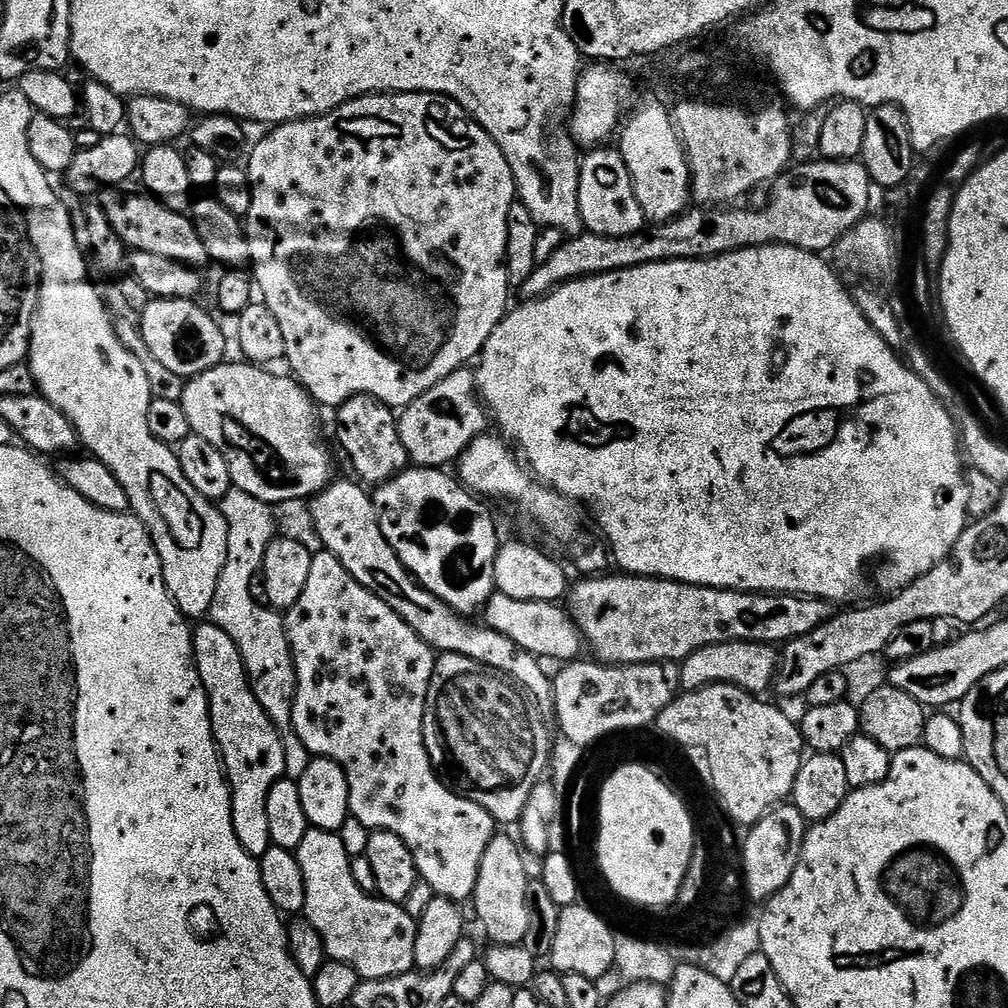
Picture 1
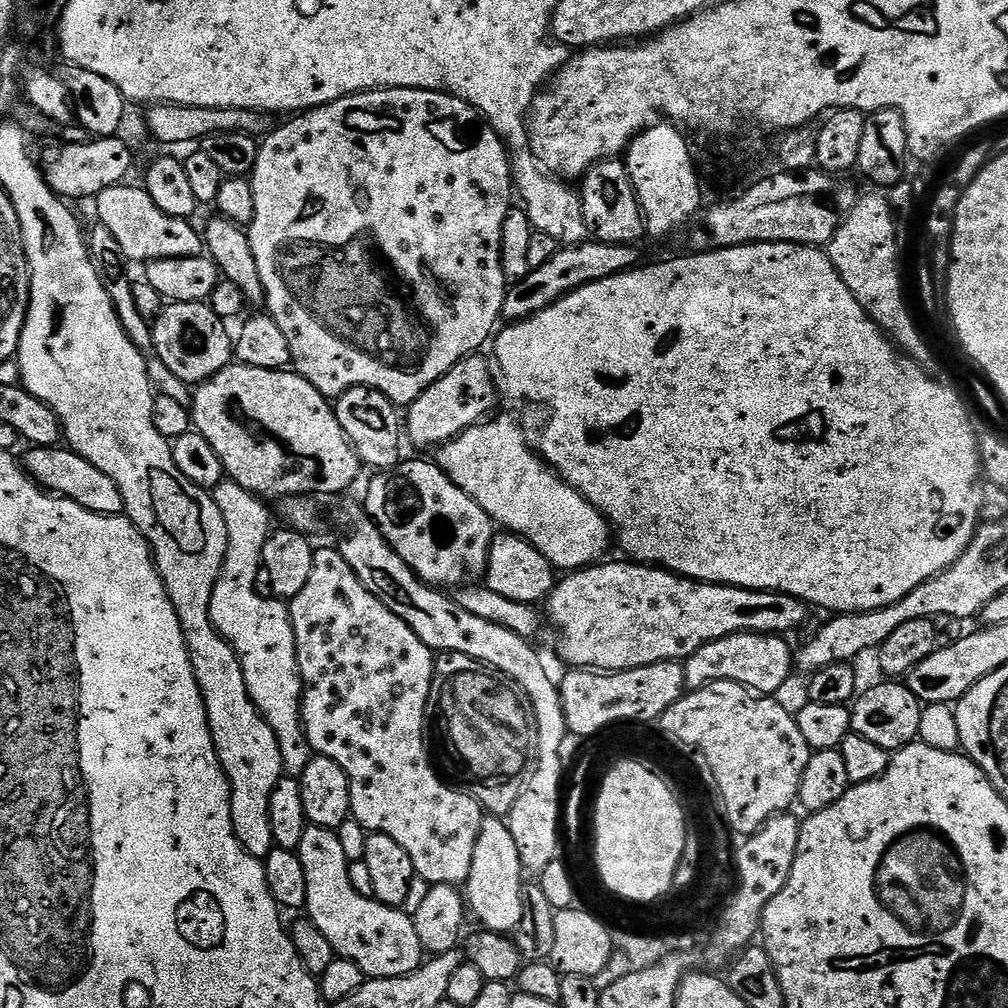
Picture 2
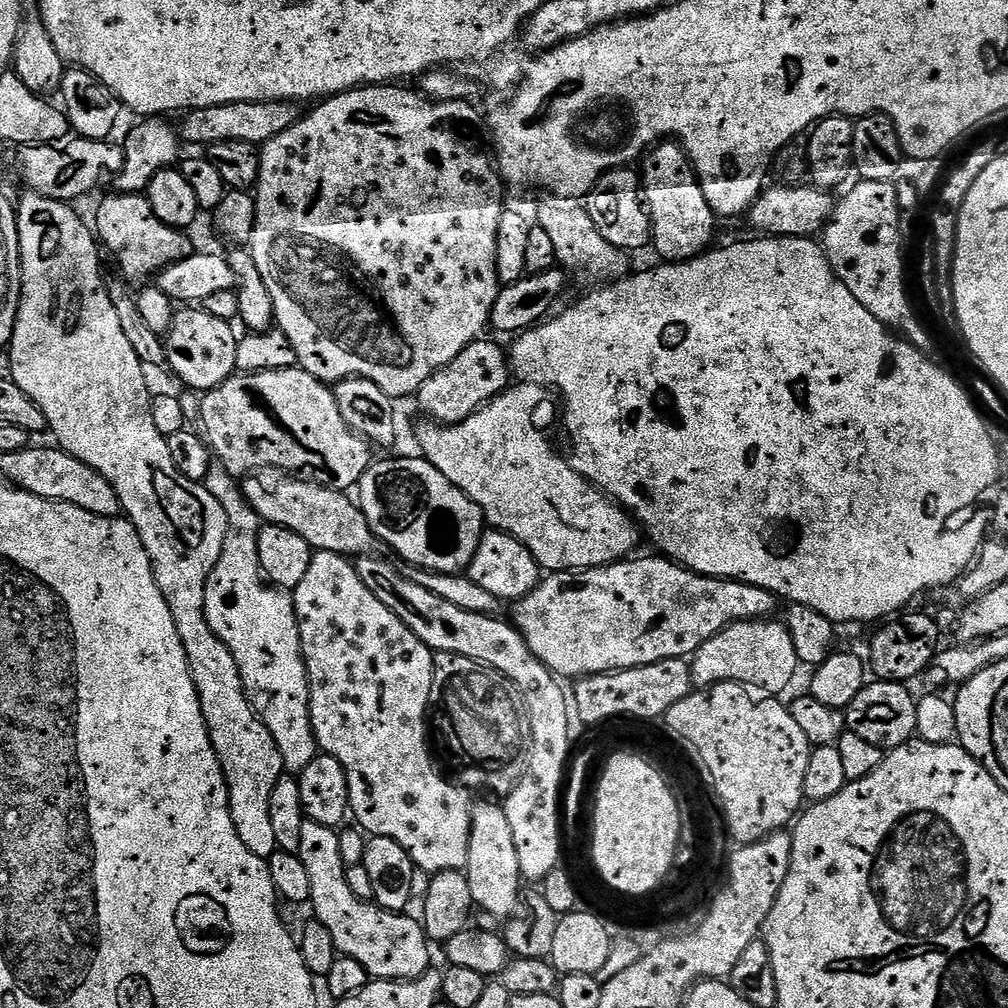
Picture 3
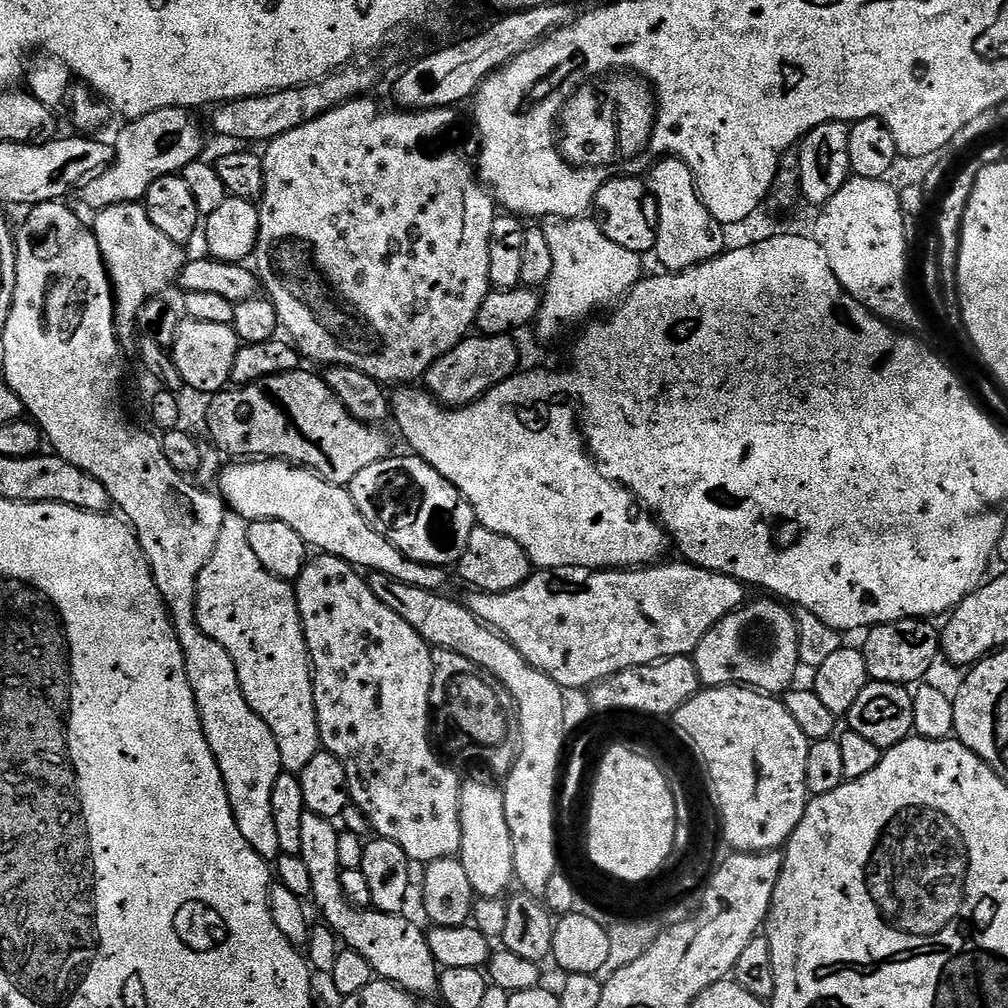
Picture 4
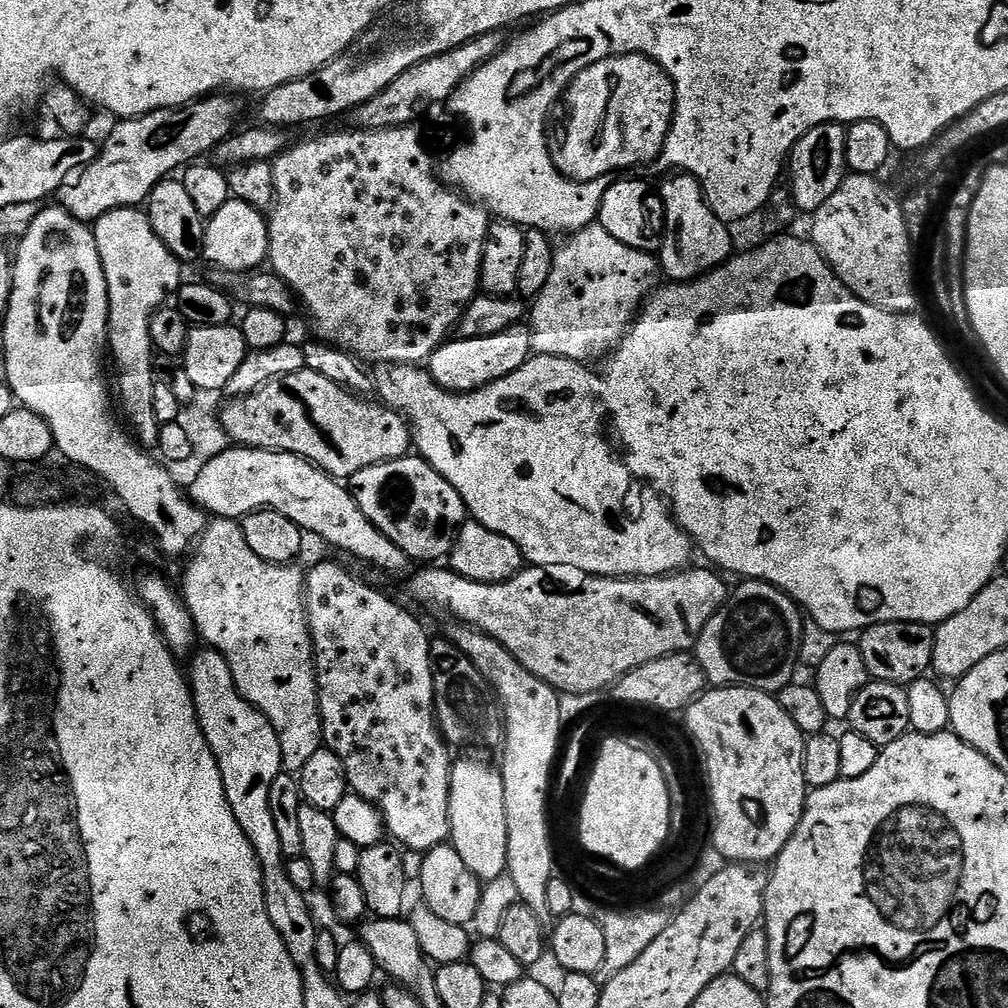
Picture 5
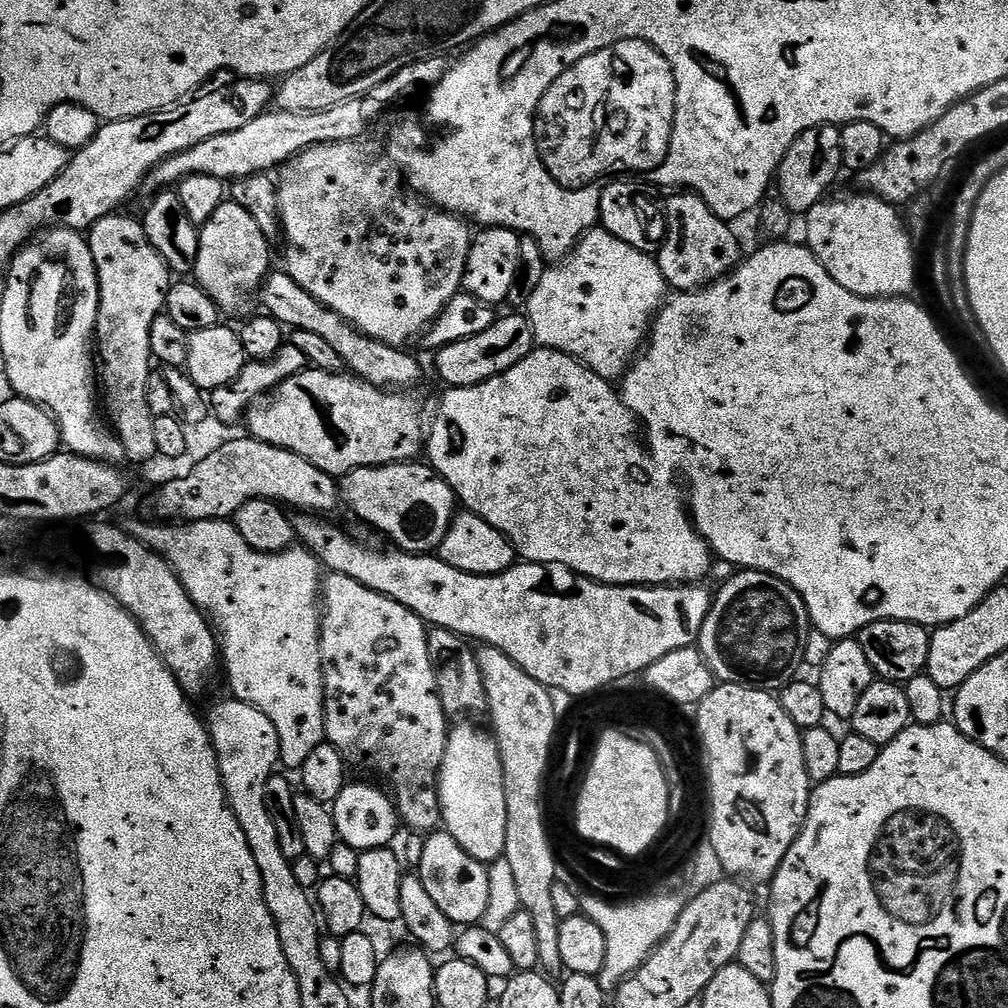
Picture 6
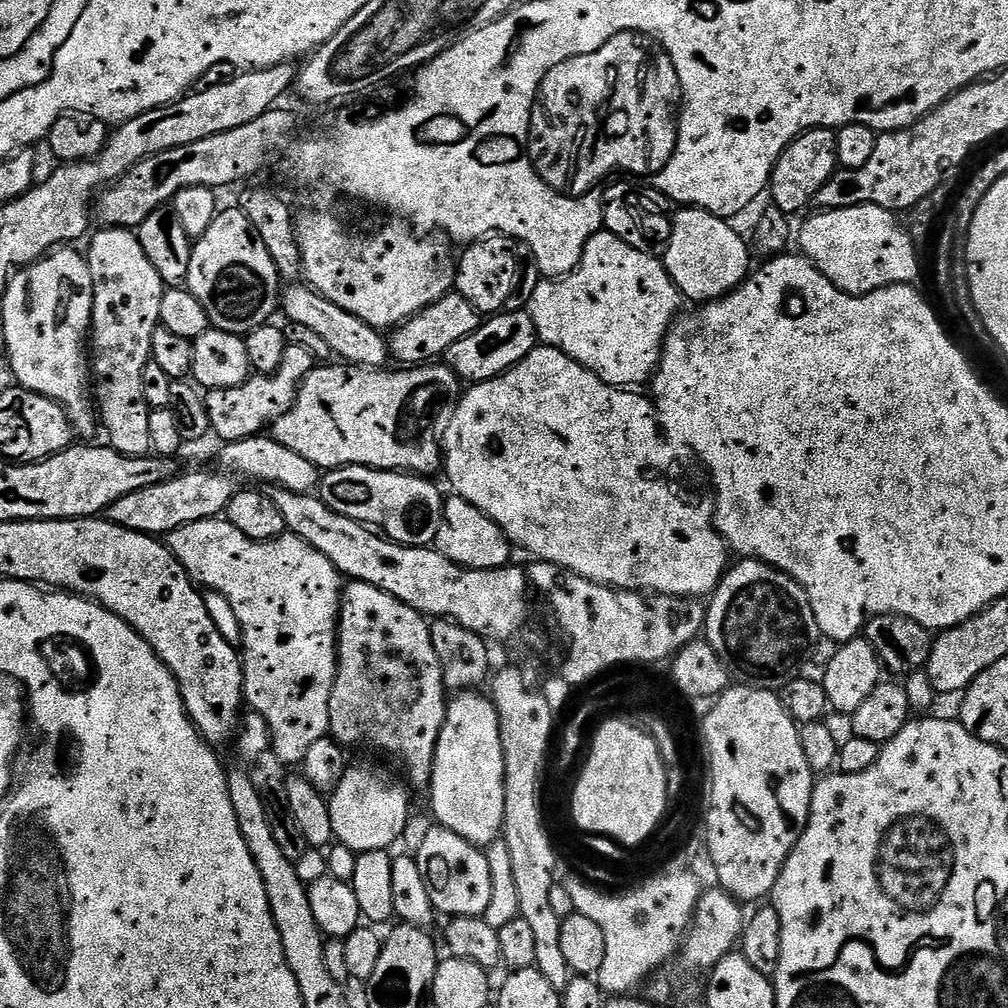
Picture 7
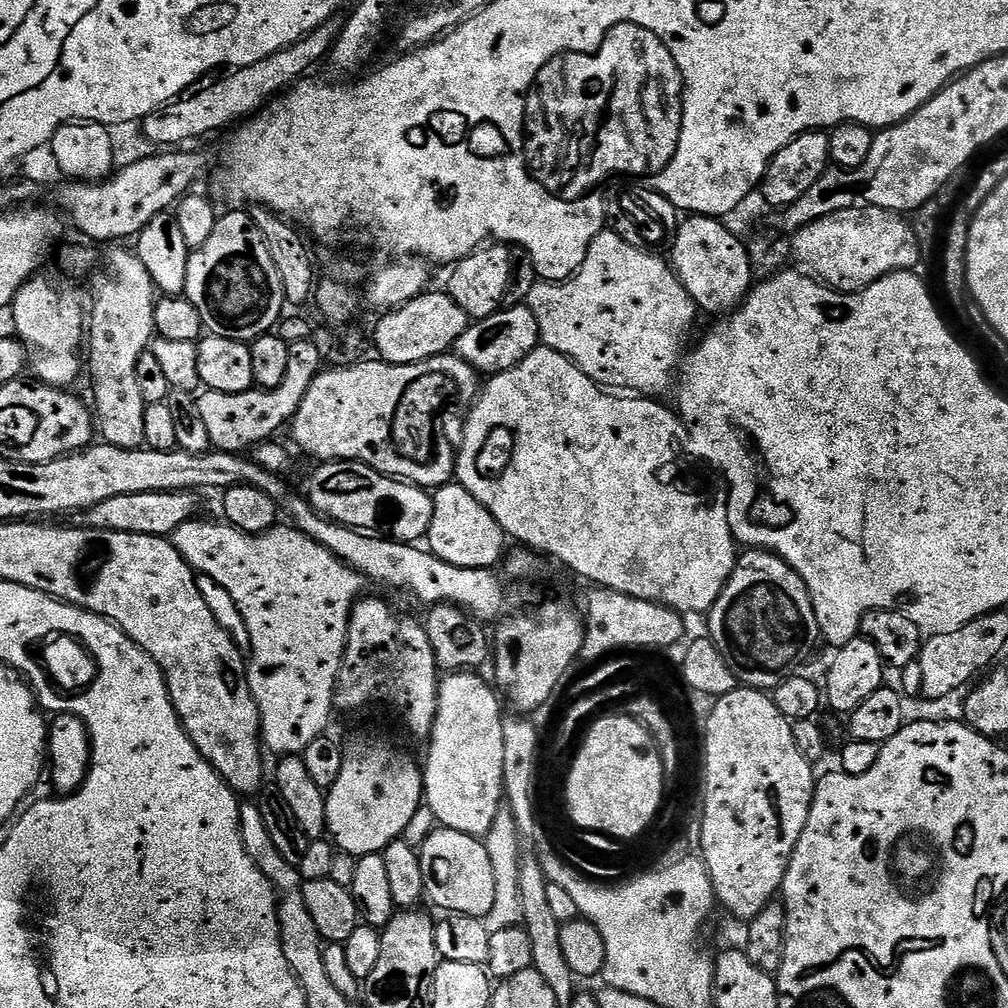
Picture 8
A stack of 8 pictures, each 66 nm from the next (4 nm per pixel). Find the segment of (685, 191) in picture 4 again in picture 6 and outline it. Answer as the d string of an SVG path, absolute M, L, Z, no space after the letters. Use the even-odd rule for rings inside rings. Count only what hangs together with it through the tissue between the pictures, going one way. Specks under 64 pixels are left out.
M672 194L668 200L668 233L658 248L658 263L665 285L680 292L704 288L728 275L742 259L740 244L732 233L733 225L718 218L695 194Z

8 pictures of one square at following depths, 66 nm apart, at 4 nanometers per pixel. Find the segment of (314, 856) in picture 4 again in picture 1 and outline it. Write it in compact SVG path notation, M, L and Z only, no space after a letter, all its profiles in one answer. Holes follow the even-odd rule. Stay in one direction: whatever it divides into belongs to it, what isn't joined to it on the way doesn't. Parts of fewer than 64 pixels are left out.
M309 827L302 846L295 851L298 866L302 866L302 878L306 878L306 906L303 915L322 934L324 951L328 960L337 960L350 966L360 975L361 981L389 980L395 976L404 976L416 968L414 942L416 941L417 917L411 916L403 906L381 900L379 895L364 892L358 882L354 882L352 873L353 857L346 854L342 838L335 832Z

